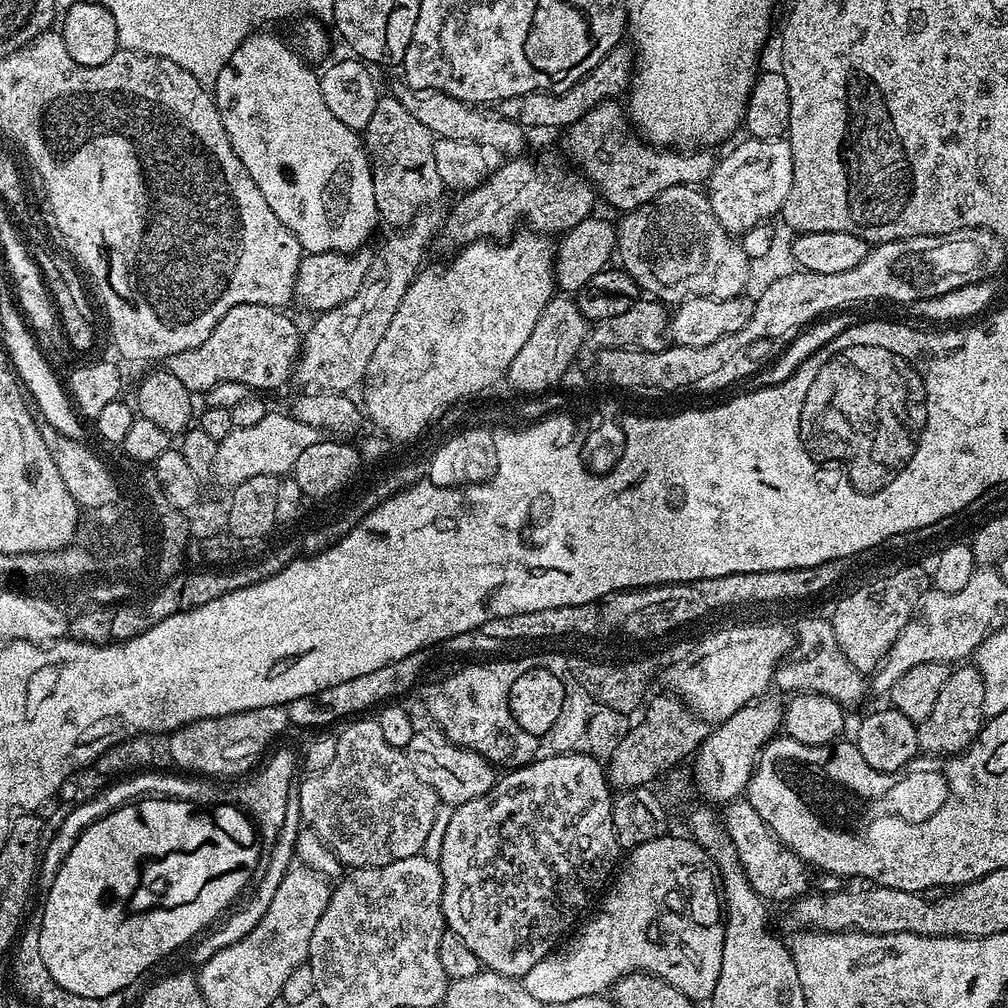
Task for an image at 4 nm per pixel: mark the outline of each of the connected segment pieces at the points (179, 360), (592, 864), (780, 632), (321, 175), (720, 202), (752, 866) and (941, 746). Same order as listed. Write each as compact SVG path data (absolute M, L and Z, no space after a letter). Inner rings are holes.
M239 304L238 306L234 306L226 315L224 315L224 317L221 318L221 320L219 320L219 322L217 322L214 326L214 330L210 334L210 338L206 338L206 342L202 342L197 346L197 348L191 348L185 352L179 352L176 356L169 356L166 361L167 371L172 372L174 378L178 378L182 382L182 386L186 386L188 391L193 394L199 394L199 392L200 394L206 394L216 384L230 382L231 380L238 381L238 383L243 384L245 389L248 390L252 390L252 388L280 388L287 382L288 376L290 380L290 375L293 373L302 347L301 329L296 329L295 322L292 321L286 313L287 311L278 308L271 308L270 306L262 306L261 304Z
M571 751L537 758L530 764L513 767L509 771L512 772L509 776L501 775L486 794L465 804L455 805L451 809L452 817L449 818L448 825L444 828L444 837L440 840L440 856L438 855L440 873L444 883L442 886L442 914L445 925L454 934L458 934L461 944L465 944L480 959L481 965L487 971L513 978L527 976L530 970L534 970L534 966L538 966L538 962L541 962L557 947L559 936L565 931L564 936L577 923L576 915L588 904L588 892L594 891L604 879L603 884L609 879L608 871L611 870L616 855L621 854L622 847L616 840L614 823L611 821L614 792L609 785L605 765L601 761L599 764L598 761L600 760L595 755Z
M736 624L733 628L724 628L713 636L699 641L698 658L688 665L678 665L674 673L681 680L679 695L689 711L707 722L721 722L731 717L740 707L768 692L776 675L776 667L780 660L792 649L794 636L780 624Z
M253 31L241 39L240 45L236 47L234 54L230 54L226 66L222 66L216 79L214 99L222 118L222 126L230 138L230 146L234 150L234 154L238 154L242 166L246 166L250 178L254 178L256 188L262 190L262 198L266 198L266 202L270 202L270 210L274 210L274 214L278 214L280 221L296 235L300 247L305 253L342 252L347 254L356 251L357 248L363 248L369 243L368 235L371 234L372 227L378 224L378 213L374 202L372 167L368 165L368 154L361 137L346 126L342 126L342 122L338 122L338 118L334 118L334 114L330 114L330 106L326 106L326 98L322 98L319 75L315 71L312 73L307 68L309 65L306 63L305 57L293 45L292 49L286 41L279 40L278 37L271 36L268 32L260 31Z
M744 138L737 148L717 159L706 181L706 195L721 226L739 238L746 230L771 221L771 216L783 209L793 182L794 154L787 138Z
M737 798L723 810L725 810L722 812L724 833L730 838L734 850L742 862L750 886L765 902L773 902L772 900L791 902L809 895L809 865L804 863L801 856L790 851L777 836L769 832L767 826L762 822L762 818L758 818L754 806L750 806L747 799Z
M975 665L955 667L928 716L917 723L917 749L927 755L959 755L971 747L984 724L985 684Z

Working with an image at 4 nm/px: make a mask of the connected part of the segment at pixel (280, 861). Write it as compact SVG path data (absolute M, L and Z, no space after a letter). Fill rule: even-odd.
M294 779L290 784L290 793L286 802L286 815L283 824L279 828L279 836L276 841L271 843L270 856L266 870L263 872L256 888L236 910L231 909L223 915L220 923L210 926L196 935L194 939L188 941L183 948L179 949L178 957L186 964L192 964L194 968L209 961L220 949L233 945L240 941L261 921L262 915L270 908L274 900L275 891L281 885L282 878L288 872L293 860L295 859L295 848L298 835L302 830L301 806L300 806L300 780Z

